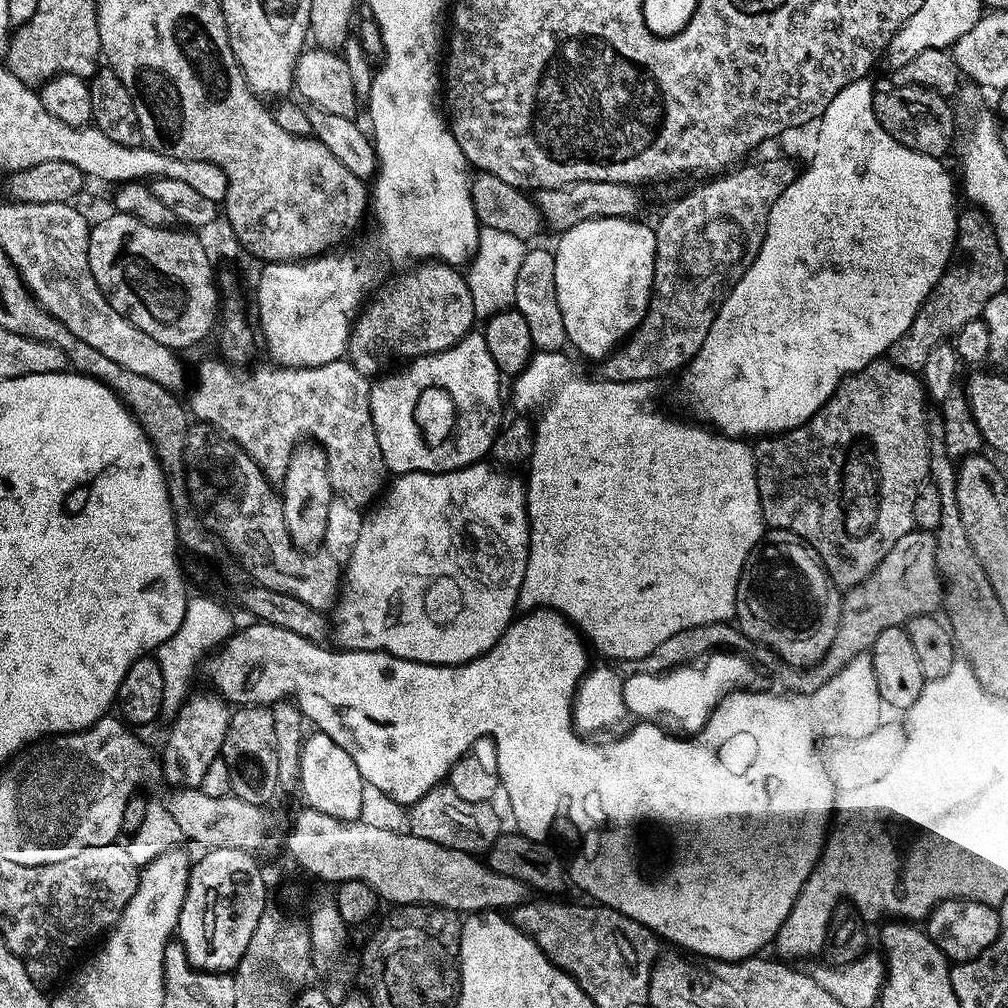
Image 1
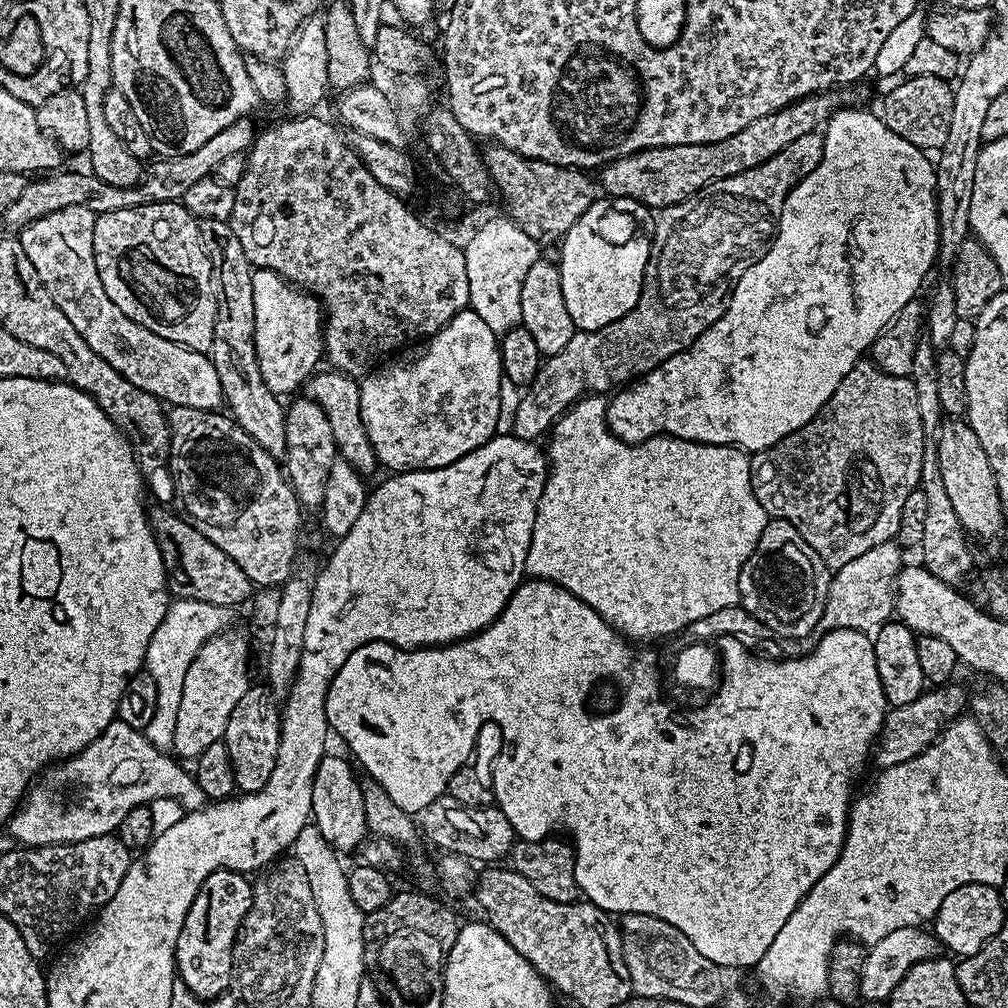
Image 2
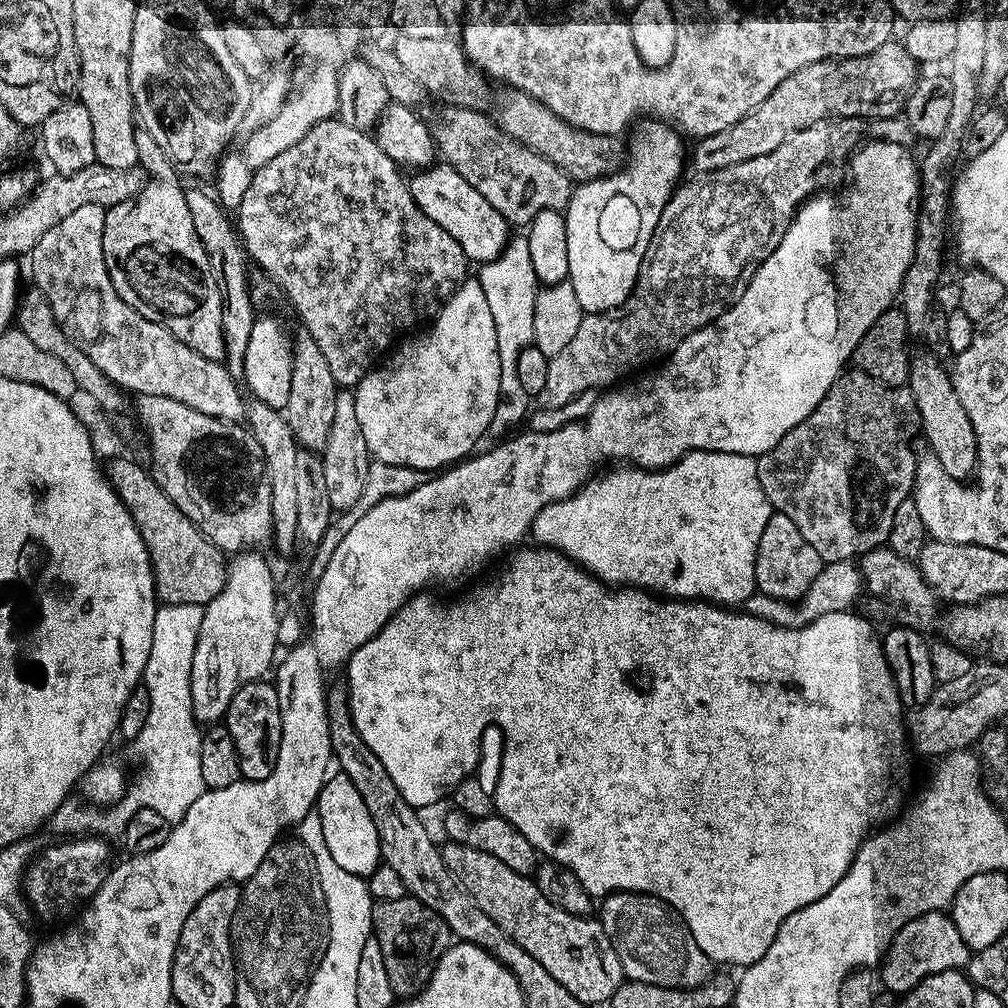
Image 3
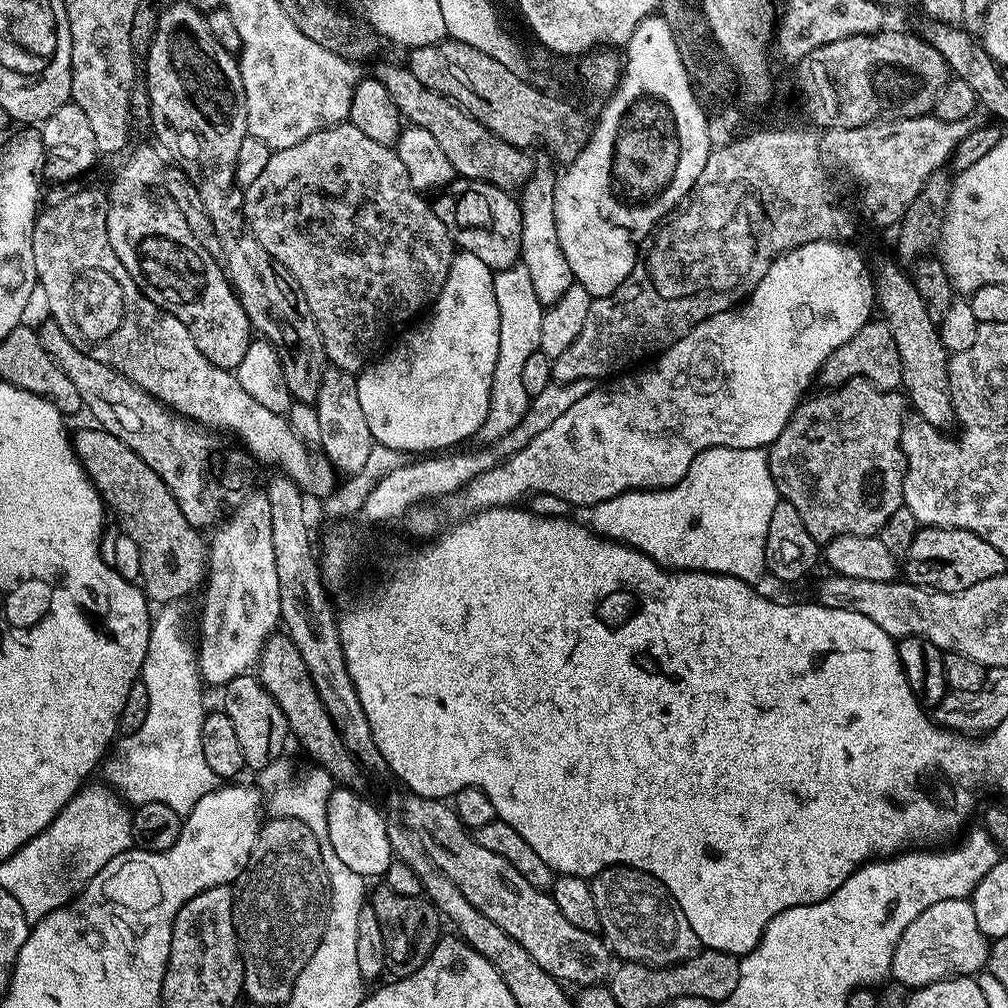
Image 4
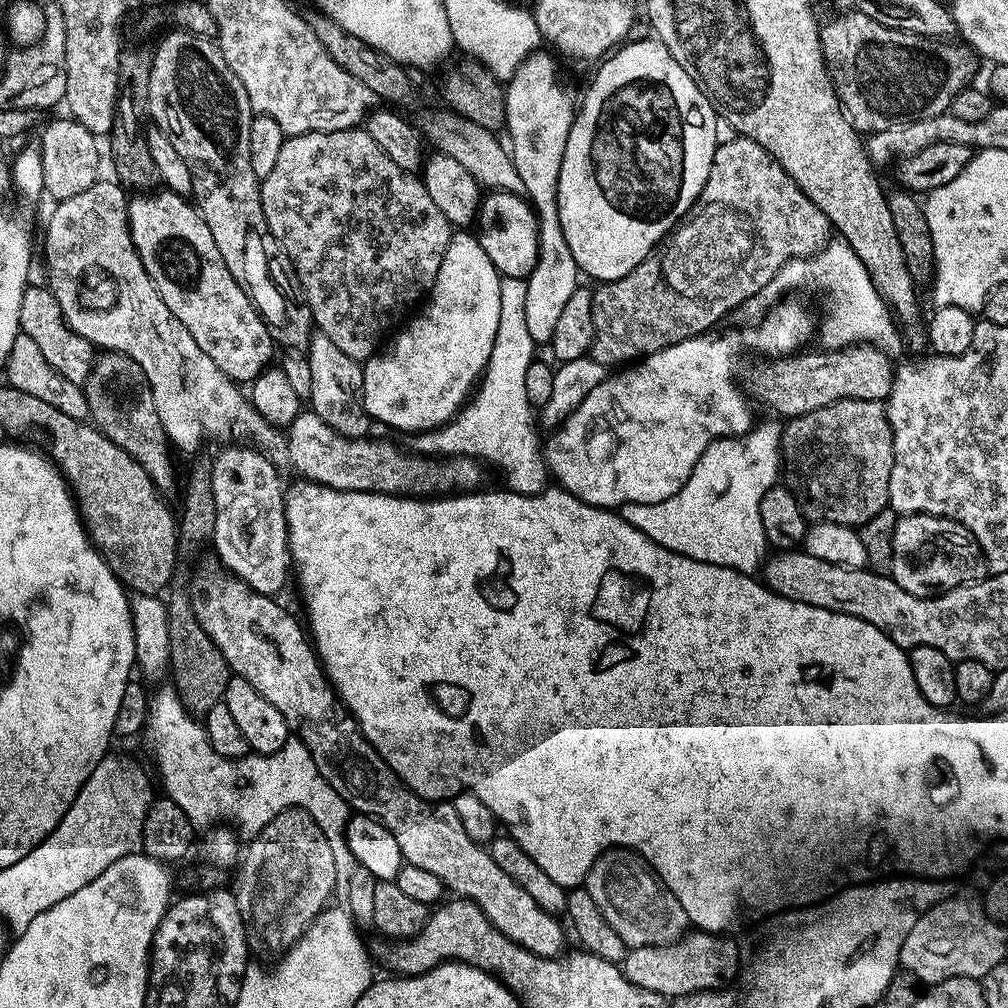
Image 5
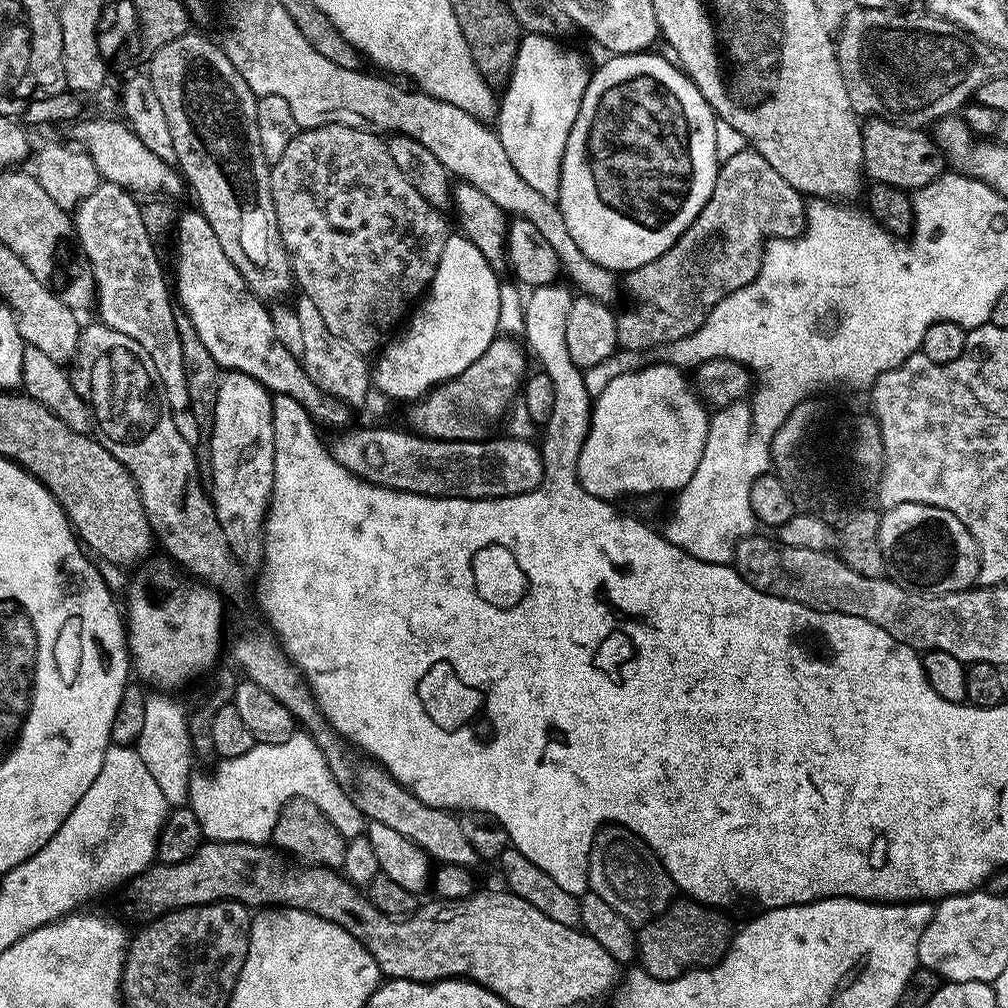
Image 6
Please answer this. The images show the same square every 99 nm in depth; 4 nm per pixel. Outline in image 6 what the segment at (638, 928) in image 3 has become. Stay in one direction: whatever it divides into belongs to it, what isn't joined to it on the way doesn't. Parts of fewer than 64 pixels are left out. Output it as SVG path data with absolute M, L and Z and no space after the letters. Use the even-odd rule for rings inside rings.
M605 824L604 827L596 829L592 837L592 849L588 855L588 887L598 894L598 898L607 902L615 912L625 916L633 926L643 926L648 921L656 919L674 900L674 895L672 896L674 885L662 862L641 836L631 832L622 824Z

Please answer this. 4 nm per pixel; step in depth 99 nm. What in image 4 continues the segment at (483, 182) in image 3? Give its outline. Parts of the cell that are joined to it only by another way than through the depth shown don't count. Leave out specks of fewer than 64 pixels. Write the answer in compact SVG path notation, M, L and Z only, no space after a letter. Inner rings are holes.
M380 64L374 72L374 78L390 90L394 106L398 106L401 117L408 124L422 126L430 130L430 135L442 146L450 166L454 166L457 177L465 180L481 180L499 188L509 190L523 189L534 171L532 160L523 148L516 148L502 138L496 137L490 129L476 121L452 100L442 94L434 93L424 83L418 82L409 67L400 64Z

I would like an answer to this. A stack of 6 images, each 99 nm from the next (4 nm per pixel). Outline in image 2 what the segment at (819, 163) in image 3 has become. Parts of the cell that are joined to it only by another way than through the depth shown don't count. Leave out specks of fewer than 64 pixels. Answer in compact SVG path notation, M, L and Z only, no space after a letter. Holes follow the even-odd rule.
M819 131L808 132L774 154L774 158L747 168L742 174L734 174L734 178L716 180L690 198L659 209L652 230L652 249L646 262L644 285L634 310L610 322L610 326L602 326L602 330L577 330L559 354L547 357L541 363L534 382L521 395L511 433L523 440L534 442L541 439L540 436L545 435L580 397L608 394L646 375L666 362L666 358L689 348L708 327L718 322L728 308L736 283L746 270L750 270L750 266L754 266L754 262L764 257L764 251L776 235L784 199L799 180L819 166L823 153L823 135Z

